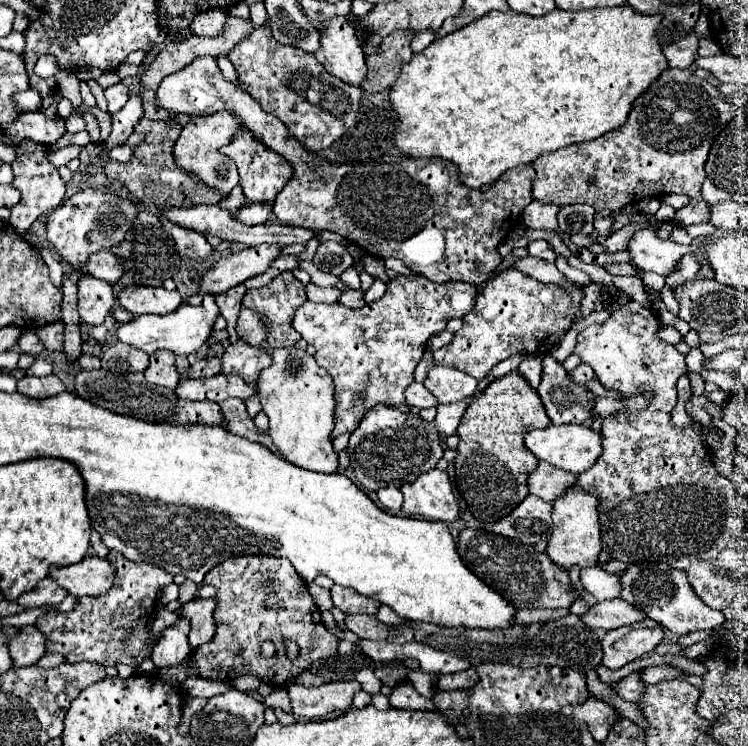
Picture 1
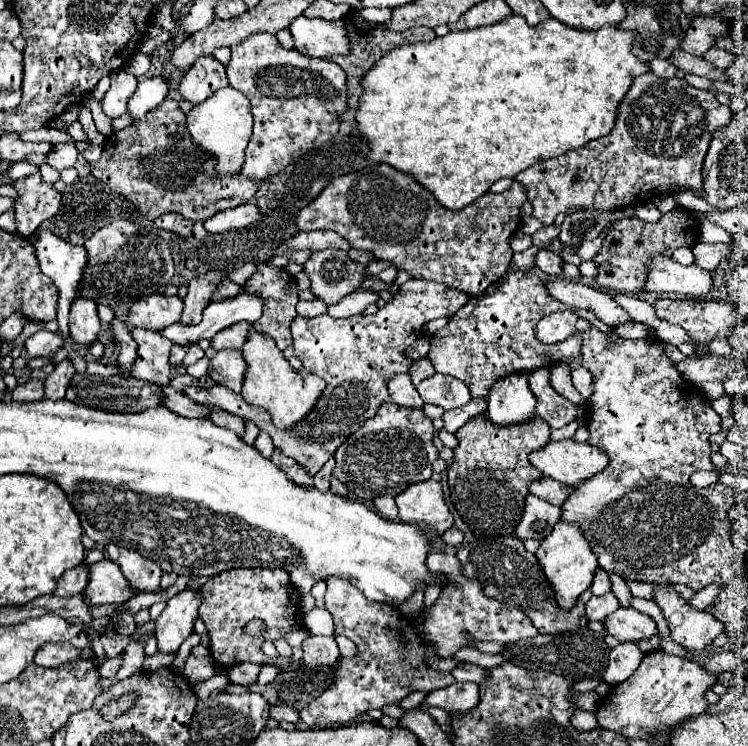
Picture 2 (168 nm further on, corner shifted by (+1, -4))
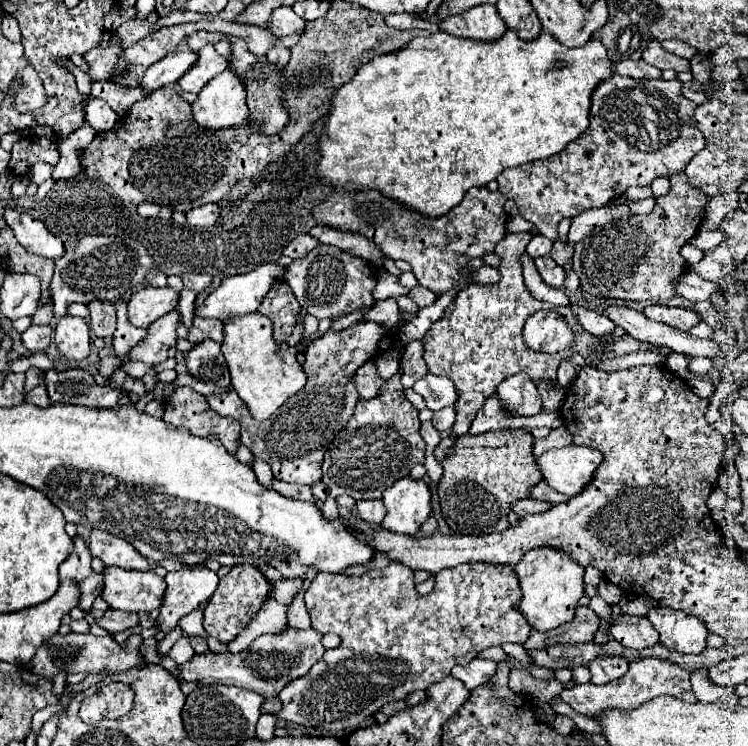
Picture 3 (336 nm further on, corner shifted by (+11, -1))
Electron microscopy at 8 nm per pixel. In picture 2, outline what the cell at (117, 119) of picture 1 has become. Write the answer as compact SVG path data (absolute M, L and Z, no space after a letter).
M151 77L137 85L133 97L127 101L127 115L131 121L139 121L145 113L153 111L167 97L167 83L163 77Z

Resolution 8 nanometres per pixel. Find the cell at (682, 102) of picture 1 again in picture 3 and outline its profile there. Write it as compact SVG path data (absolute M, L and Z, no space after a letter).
M613 74L609 80L599 82L593 90L589 128L555 156L503 170L497 178L499 192L515 200L519 214L529 220L543 236L557 240L557 226L563 218L573 218L589 208L601 208L611 198L619 198L629 186L649 186L659 176L683 172L691 158L699 154L701 148L705 148L705 138L693 120L695 108L697 104L681 94L679 80L631 80Z

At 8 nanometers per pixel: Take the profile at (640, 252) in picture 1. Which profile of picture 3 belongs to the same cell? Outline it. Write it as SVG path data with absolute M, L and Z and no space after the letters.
M685 270L679 276L675 290L677 296L683 296L691 302L699 302L699 300L711 300L711 296L719 290L719 286L709 280L703 280L699 274L695 274L695 270Z

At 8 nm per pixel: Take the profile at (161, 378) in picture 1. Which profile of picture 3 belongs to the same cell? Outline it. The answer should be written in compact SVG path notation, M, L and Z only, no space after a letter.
M117 300L115 304L117 304L117 330L113 334L113 348L115 348L115 354L123 358L135 344L141 342L141 338L145 336L145 330L129 324L125 300Z

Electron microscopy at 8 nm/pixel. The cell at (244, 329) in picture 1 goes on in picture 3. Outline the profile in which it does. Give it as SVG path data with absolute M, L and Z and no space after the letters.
M193 318L193 324L189 328L187 340L197 344L205 338L211 338L215 342L223 342L223 322L217 322L217 318Z

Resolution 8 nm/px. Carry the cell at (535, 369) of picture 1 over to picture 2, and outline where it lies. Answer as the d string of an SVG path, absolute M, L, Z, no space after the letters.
M527 373L495 381L489 393L487 415L495 425L513 425L535 415L535 395L529 389Z

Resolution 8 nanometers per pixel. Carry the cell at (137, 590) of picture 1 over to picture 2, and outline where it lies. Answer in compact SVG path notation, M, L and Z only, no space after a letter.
M115 543L107 545L105 551L107 551L107 557L121 567L133 591L137 593L159 593L161 591L159 583L161 583L163 571L159 569L159 565L155 565L153 561L147 561L139 553L117 547Z

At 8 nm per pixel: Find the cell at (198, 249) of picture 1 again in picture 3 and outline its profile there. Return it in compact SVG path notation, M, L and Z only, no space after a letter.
M143 202L141 206L137 206L137 212L139 212L139 216L145 216L145 218L149 218L149 216L161 216L163 212L167 212L167 216L169 216L169 208L161 208L161 206L157 206L157 204L153 204L153 202Z

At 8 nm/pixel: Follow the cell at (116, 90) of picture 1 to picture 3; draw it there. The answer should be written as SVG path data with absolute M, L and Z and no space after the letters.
M93 98L87 104L85 112L87 112L87 124L93 130L97 130L97 132L111 130L113 124L115 124L115 120L117 120L117 114L109 108L109 104L103 102L103 100L99 100L99 98Z

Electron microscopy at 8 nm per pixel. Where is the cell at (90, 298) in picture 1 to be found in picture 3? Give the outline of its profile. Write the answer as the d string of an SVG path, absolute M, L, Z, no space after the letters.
M63 316L55 326L53 342L67 360L85 360L91 350L87 322L77 316Z

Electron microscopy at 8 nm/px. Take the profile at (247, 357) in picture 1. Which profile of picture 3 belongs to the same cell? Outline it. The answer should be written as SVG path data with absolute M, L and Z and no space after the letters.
M203 340L195 344L187 354L189 374L201 382L213 382L215 386L227 388L231 386L229 370L225 358L221 354L221 344L213 340Z

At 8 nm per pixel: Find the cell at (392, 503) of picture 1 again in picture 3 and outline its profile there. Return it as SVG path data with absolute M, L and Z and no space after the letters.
M361 500L361 502L357 502L357 514L367 524L381 524L381 520L385 518L385 512L387 510L385 510L381 500Z

